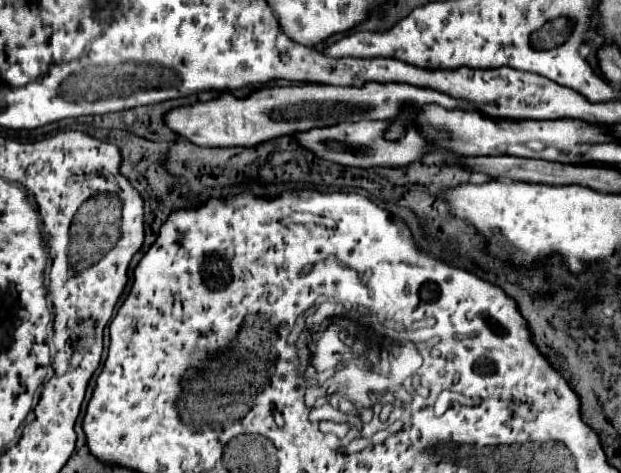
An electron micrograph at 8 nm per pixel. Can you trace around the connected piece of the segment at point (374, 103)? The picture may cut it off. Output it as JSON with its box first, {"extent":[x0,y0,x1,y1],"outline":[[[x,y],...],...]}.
{"extent":[164,82,470,146],"outline":[[[368,82],[364,90],[326,86],[326,84],[306,84],[306,86],[286,86],[272,90],[256,90],[244,100],[232,98],[232,94],[222,94],[220,98],[208,102],[196,102],[192,106],[182,106],[164,116],[166,124],[180,136],[188,138],[196,146],[256,146],[260,142],[292,134],[306,132],[318,126],[330,126],[336,122],[360,122],[360,120],[392,120],[400,110],[400,102],[412,100],[416,104],[436,102],[440,106],[462,106],[470,110],[470,104],[448,98],[446,94],[432,90],[418,90],[414,86],[380,86],[378,82]]]}

